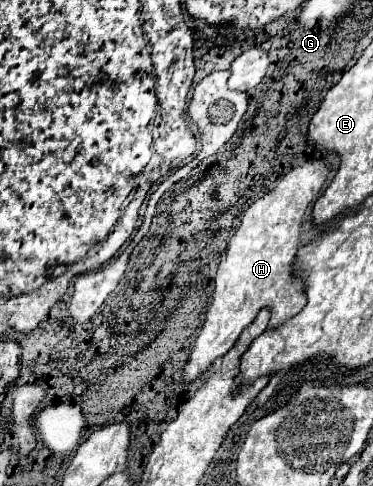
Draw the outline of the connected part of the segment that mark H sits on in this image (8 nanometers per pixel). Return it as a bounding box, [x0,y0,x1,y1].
[182,160,328,380]

